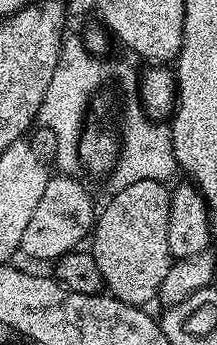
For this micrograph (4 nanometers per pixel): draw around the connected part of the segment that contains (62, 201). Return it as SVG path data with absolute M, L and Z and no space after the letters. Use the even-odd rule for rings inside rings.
M63 175L56 179L55 176L48 178L45 193L41 201L37 201L37 209L25 228L25 237L21 237L22 254L27 254L31 259L57 260L66 251L76 250L82 244L79 242L92 234L96 222L97 206L77 180L66 179Z

